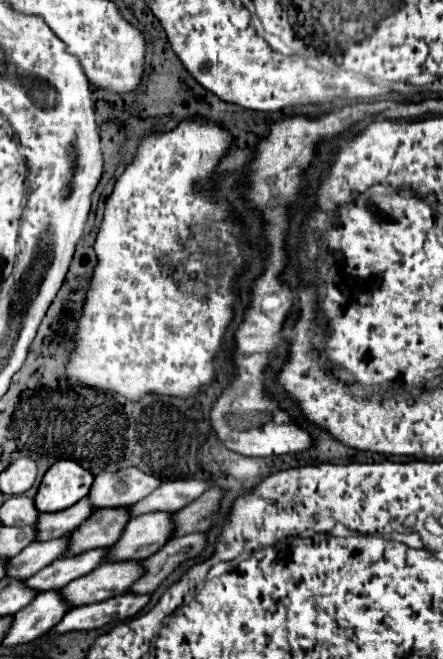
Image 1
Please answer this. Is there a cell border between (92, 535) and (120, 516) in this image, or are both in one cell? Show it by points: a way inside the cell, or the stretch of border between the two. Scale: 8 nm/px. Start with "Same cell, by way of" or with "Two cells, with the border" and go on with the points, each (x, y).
Same cell, by way of (104, 524)

